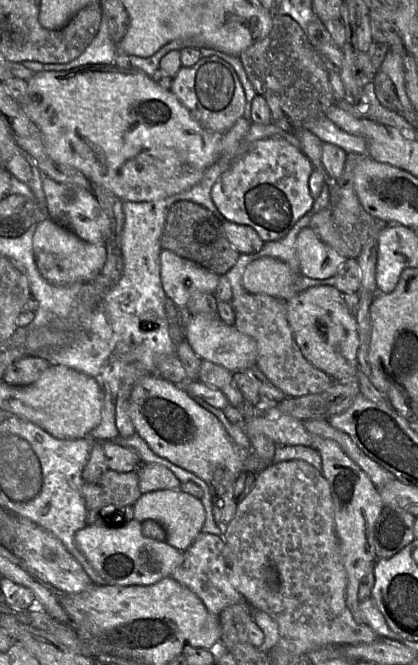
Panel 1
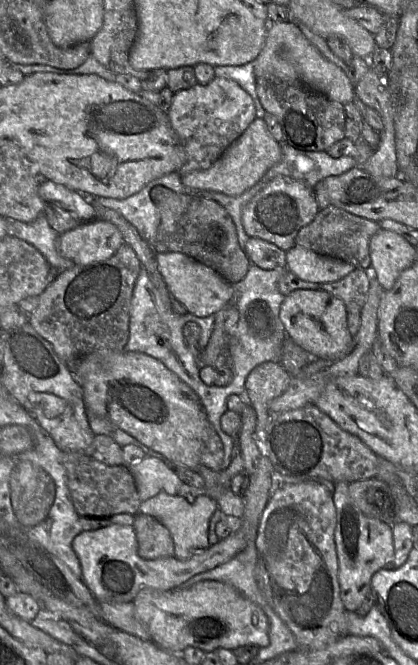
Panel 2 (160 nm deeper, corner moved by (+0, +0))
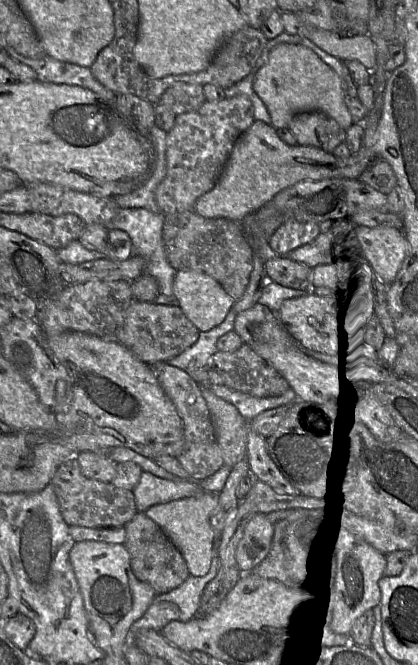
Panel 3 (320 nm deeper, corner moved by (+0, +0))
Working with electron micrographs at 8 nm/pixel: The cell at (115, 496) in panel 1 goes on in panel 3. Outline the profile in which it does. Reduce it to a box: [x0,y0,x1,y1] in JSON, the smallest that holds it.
[51,458,137,528]

